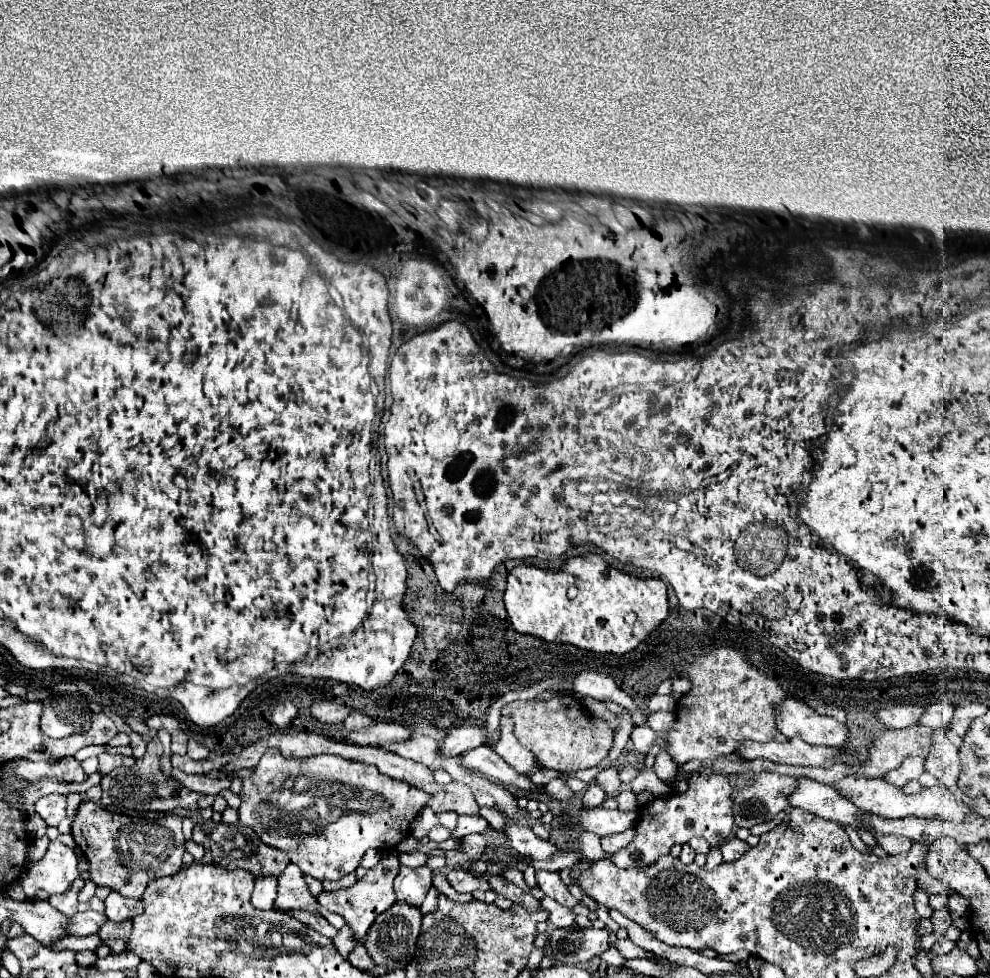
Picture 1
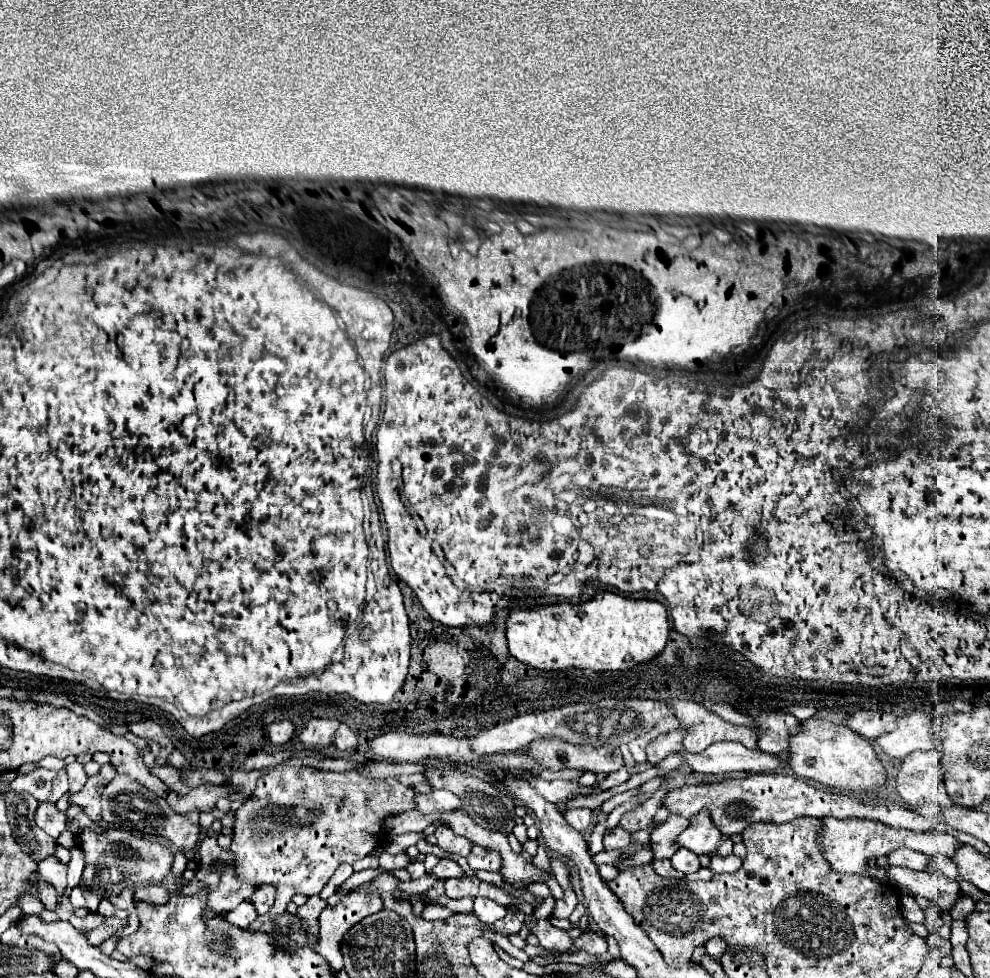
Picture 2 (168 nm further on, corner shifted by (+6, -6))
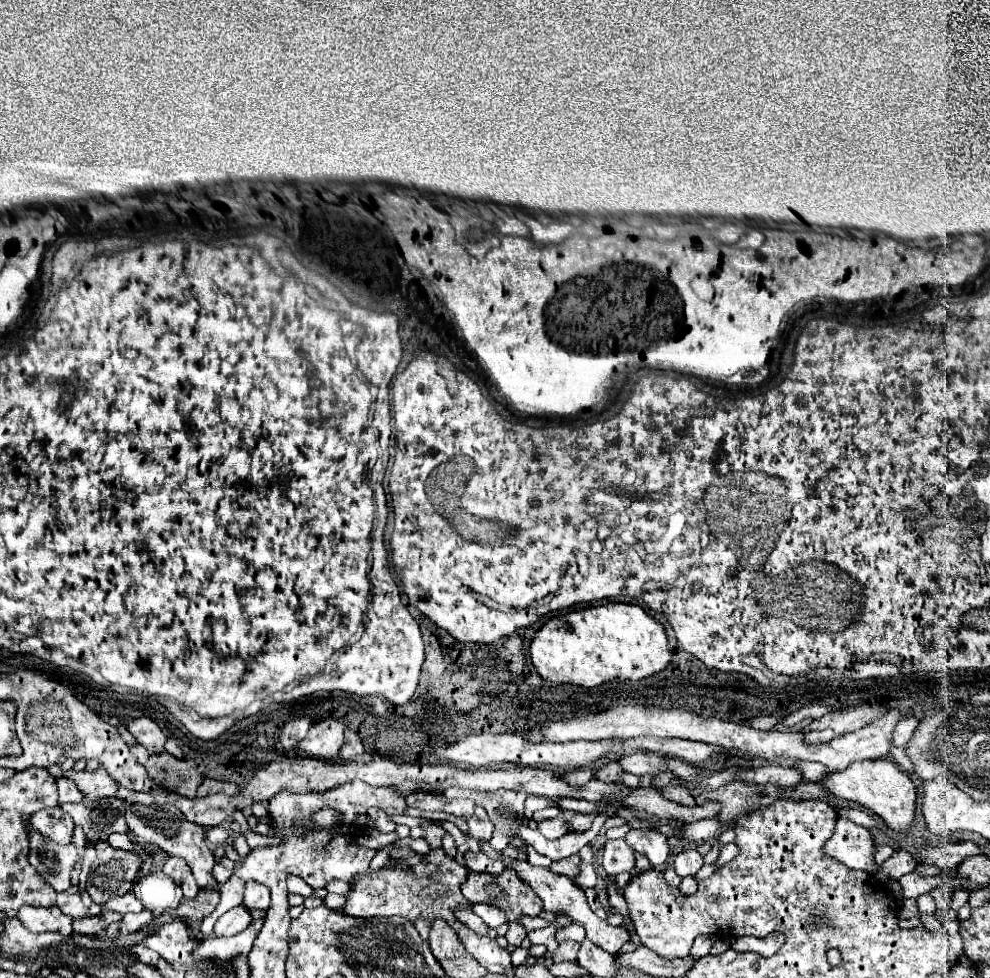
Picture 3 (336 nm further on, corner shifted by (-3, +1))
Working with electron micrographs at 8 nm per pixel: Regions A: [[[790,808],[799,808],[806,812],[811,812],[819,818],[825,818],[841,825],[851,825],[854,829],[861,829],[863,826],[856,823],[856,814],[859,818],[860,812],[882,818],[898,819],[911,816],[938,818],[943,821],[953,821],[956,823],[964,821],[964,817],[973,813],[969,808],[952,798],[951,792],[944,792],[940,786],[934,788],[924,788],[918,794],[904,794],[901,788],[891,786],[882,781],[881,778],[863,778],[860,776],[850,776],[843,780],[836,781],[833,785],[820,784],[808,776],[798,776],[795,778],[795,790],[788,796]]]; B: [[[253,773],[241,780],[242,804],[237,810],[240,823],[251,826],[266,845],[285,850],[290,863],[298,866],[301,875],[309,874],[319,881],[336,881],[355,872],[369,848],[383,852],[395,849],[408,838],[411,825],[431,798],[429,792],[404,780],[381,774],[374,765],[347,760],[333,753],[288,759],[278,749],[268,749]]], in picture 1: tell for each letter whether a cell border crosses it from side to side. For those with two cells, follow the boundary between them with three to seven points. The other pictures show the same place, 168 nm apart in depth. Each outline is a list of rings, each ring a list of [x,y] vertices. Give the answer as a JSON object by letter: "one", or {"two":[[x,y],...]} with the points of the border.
{"A":{"two":[[832,786],[846,796],[860,811]]},"B":"one"}

